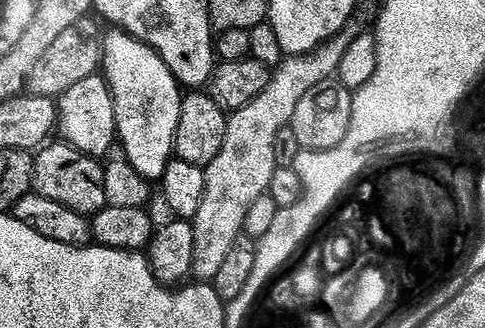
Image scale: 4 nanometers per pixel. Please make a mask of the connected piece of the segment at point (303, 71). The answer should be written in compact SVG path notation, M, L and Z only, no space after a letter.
M343 30L312 54L285 57L273 71L273 79L267 89L263 89L263 93L259 93L251 105L243 105L243 109L229 115L227 138L223 141L219 157L215 157L215 161L204 168L206 189L198 213L191 220L195 229L193 275L198 280L212 281L215 273L219 273L231 245L242 238L244 219L251 205L259 197L269 194L271 177L278 167L275 161L275 137L279 137L279 129L292 124L299 100L309 90L315 89L315 85L330 82L336 76L343 55L355 36L350 31Z

